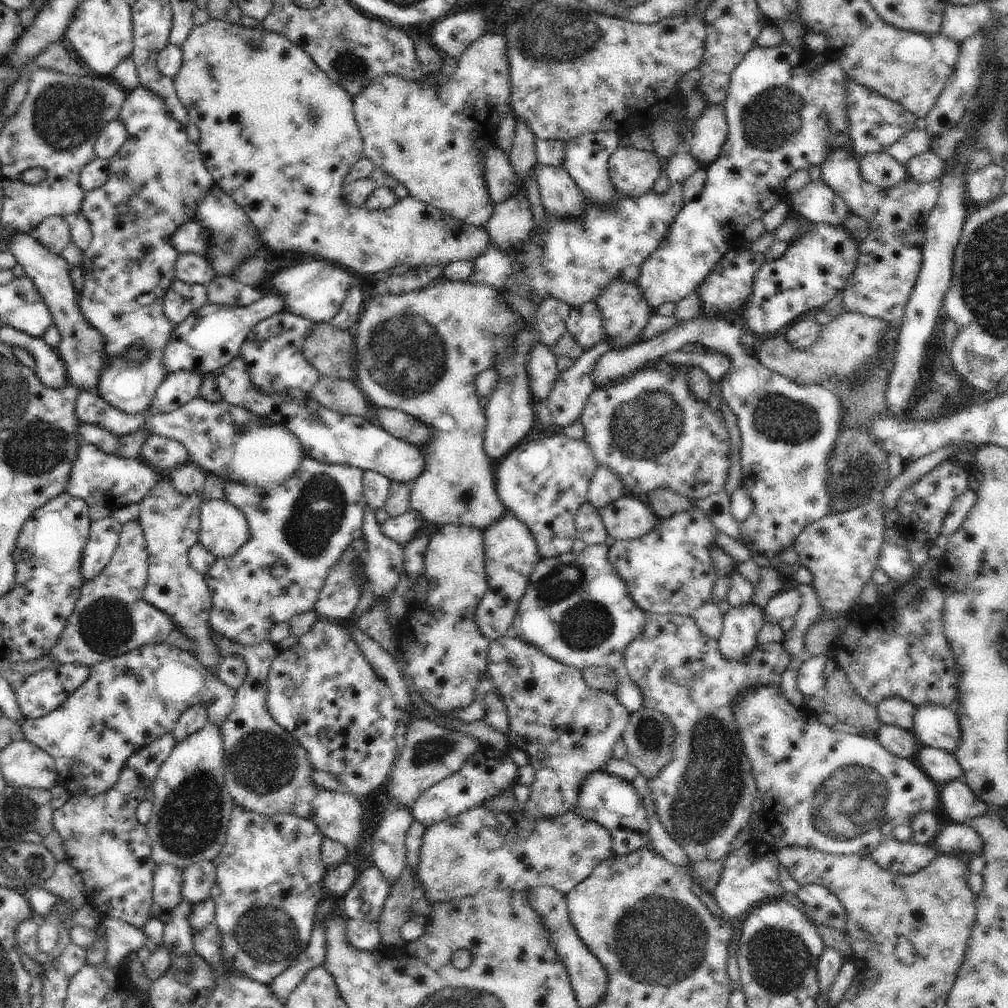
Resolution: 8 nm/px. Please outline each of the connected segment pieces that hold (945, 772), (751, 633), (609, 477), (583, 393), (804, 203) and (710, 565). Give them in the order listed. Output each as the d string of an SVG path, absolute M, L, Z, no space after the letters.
M920 745L913 761L938 787L962 779L963 773L955 755L937 747Z
M750 602L742 607L732 607L724 615L723 630L718 638L719 654L731 662L745 662L758 645L757 637L765 625L764 612Z
M598 466L589 483L587 502L599 512L624 494L624 484L608 466Z
M604 339L586 349L566 372L560 372L546 400L556 428L561 430L576 420L580 421L585 403L596 389L593 369L598 360L610 350L611 340Z
M810 180L796 195L789 198L791 209L812 223L843 225L851 214L846 202L823 180Z
M692 502L689 510L678 512L670 519L660 520L643 538L617 541L609 548L608 561L614 566L618 577L628 586L630 597L643 612L652 615L693 617L703 605L712 601L712 591L719 578L711 554L718 531L710 518Z

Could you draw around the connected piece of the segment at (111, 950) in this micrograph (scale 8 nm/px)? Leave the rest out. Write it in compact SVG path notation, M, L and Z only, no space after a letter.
M102 916L98 924L103 925L103 932L109 936L107 956L104 963L112 971L121 965L123 958L128 956L129 953L136 953L145 946L144 929L136 929L125 921L110 916Z

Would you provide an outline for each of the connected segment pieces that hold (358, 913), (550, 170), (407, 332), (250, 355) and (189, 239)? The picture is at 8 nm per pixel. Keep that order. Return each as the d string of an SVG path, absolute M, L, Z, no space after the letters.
M372 864L361 872L343 897L342 908L348 919L376 924L392 890L384 876Z
M538 164L533 174L546 214L566 220L583 214L588 202L584 202L584 194L563 167Z
M440 279L431 284L426 289L414 290L410 293L400 295L377 295L373 293L373 297L365 304L361 316L359 317L356 327L353 329L355 338L355 382L359 390L364 394L365 398L373 404L374 407L385 407L386 409L395 409L416 418L419 422L427 425L431 431L431 440L421 447L424 452L424 470L423 474L411 484L411 502L410 511L417 511L423 518L437 528L444 527L453 523L461 523L476 527L483 532L490 529L491 526L504 516L506 508L503 506L502 500L498 497L495 484L495 475L492 474L492 461L484 453L483 441L485 429L487 426L485 408L480 406L480 396L477 392L476 378L489 369L502 365L509 356L509 347L513 344L515 337L526 329L525 321L506 303L503 294L494 286L483 283L470 283L467 281L450 281Z
M281 311L254 326L239 353L249 367L253 384L268 395L275 393L290 395L294 388L310 394L320 375L303 356L303 345L315 324L316 322L302 316Z
M194 220L180 226L171 237L171 244L180 253L193 253L199 256L207 256L211 246L209 237L211 233Z

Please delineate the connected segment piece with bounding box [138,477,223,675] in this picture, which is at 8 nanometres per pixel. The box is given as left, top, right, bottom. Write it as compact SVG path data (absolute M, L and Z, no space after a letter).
M169 477L160 478L139 503L139 524L144 530L149 553L147 584L143 599L165 613L172 625L195 647L193 656L208 673L216 675L223 657L213 639L210 616L212 598L206 578L190 563L190 550L199 542L199 515L197 499L175 492Z

